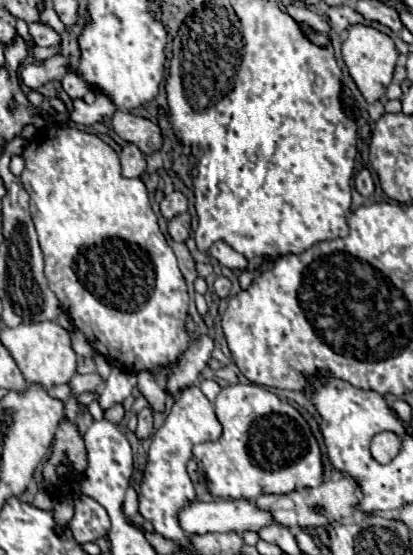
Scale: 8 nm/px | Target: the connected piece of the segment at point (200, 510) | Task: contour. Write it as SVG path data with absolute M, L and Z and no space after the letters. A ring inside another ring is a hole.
M218 500L218 502L192 502L178 512L178 520L188 534L208 532L258 532L272 524L268 512L258 510L248 500Z

